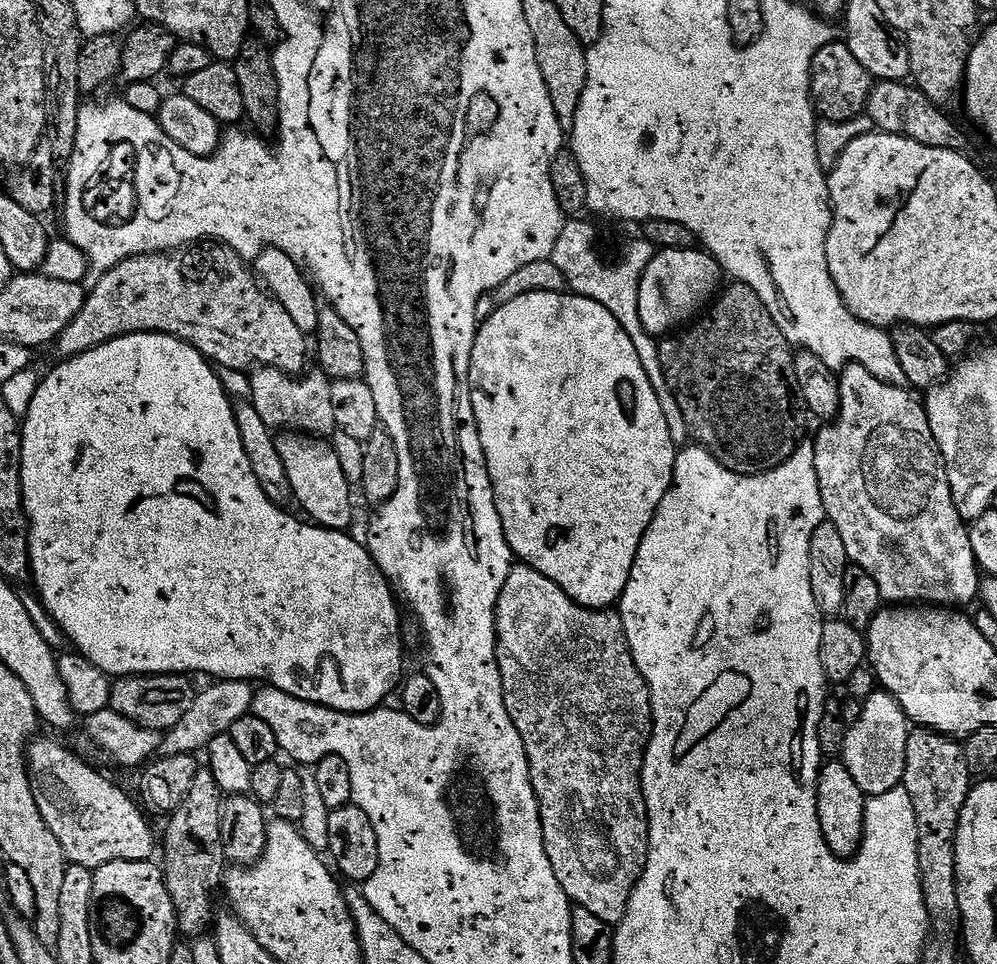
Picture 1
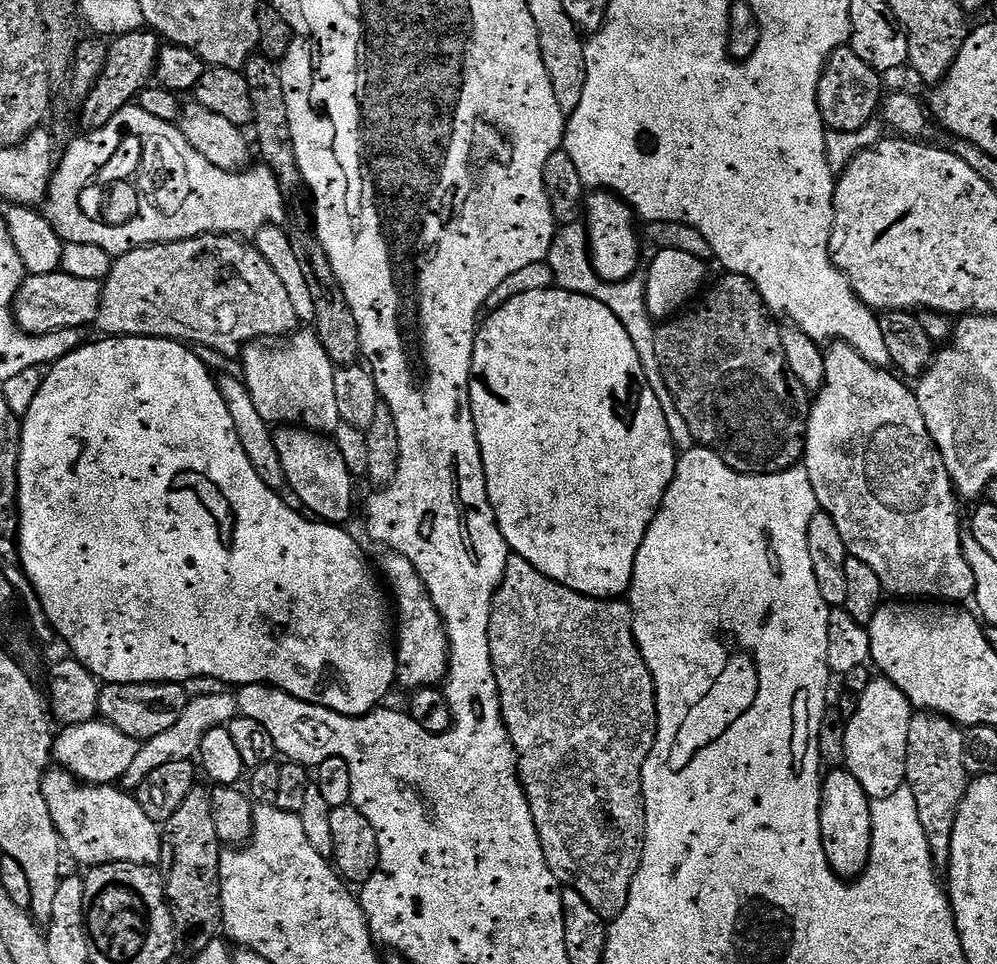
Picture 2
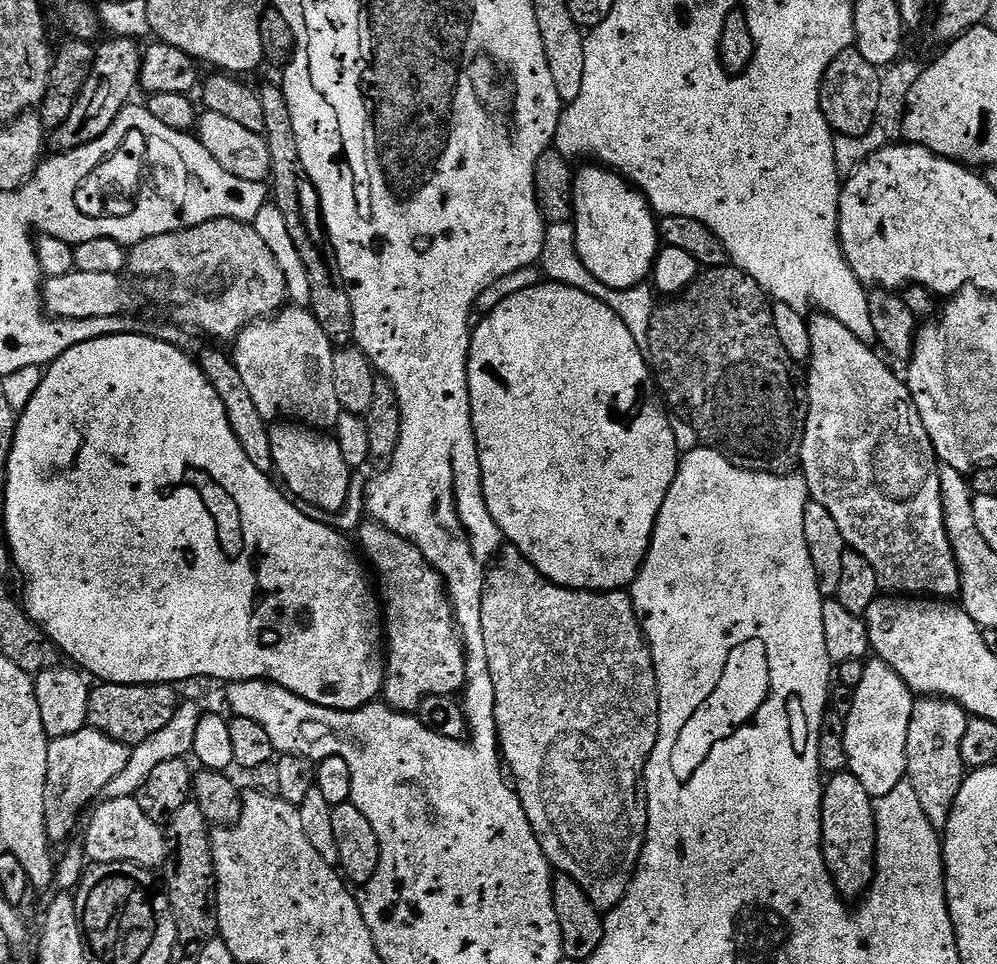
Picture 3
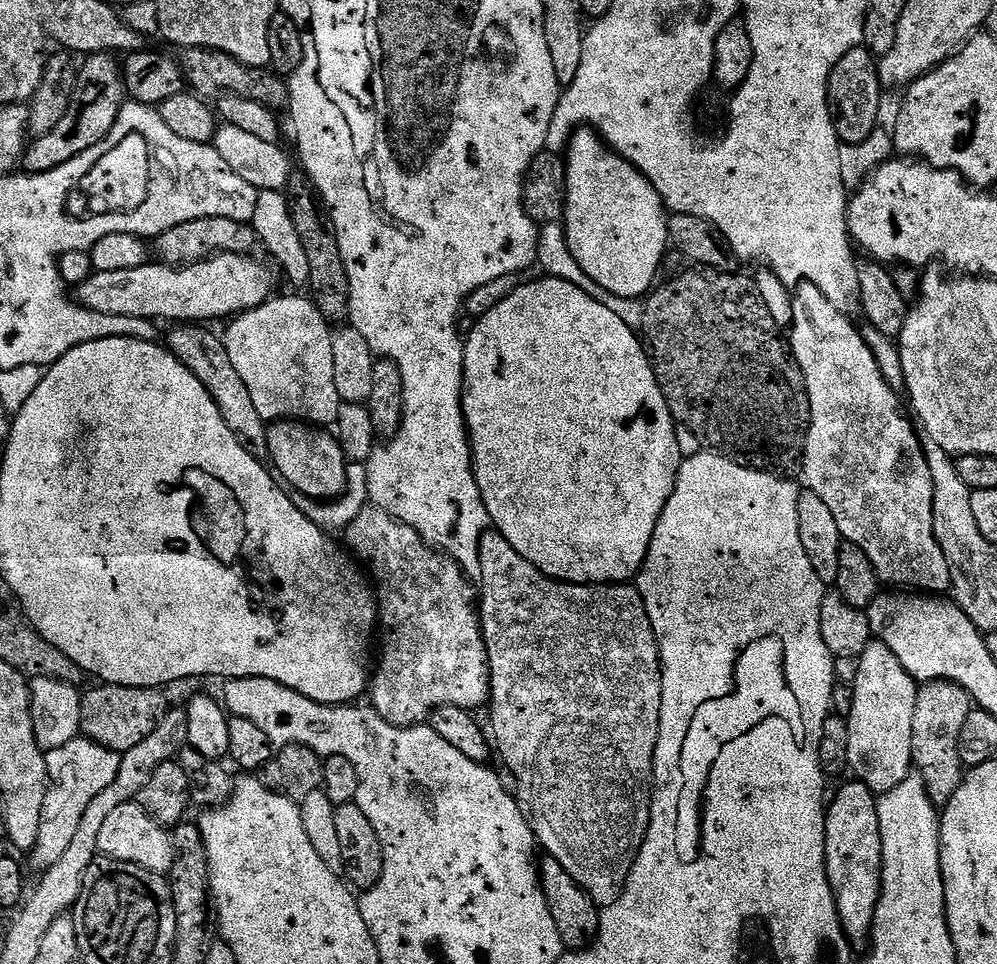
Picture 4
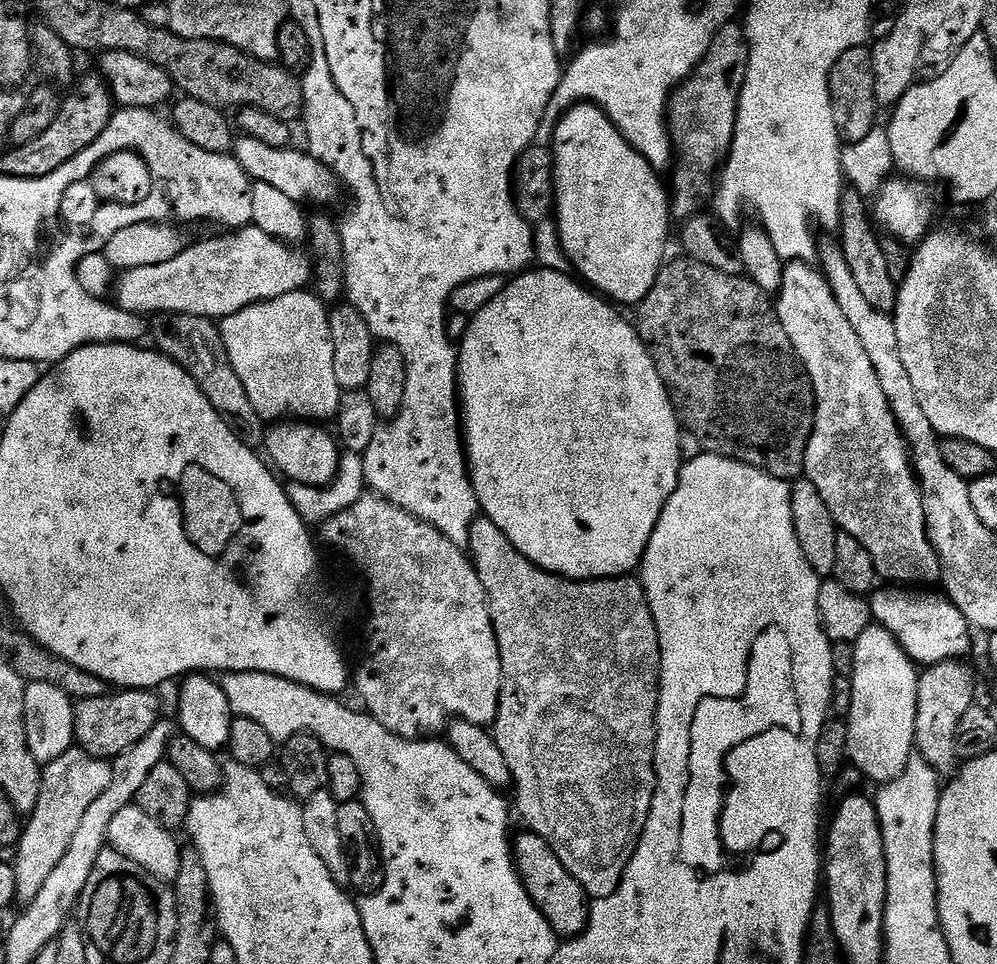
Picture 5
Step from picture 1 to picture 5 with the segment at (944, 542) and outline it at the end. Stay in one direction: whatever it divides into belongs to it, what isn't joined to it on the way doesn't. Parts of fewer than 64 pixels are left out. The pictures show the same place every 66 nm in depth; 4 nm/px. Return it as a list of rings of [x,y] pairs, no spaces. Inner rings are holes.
[[[808,262],[785,263],[782,286],[778,293],[778,299],[775,301],[776,312],[780,315],[782,326],[786,330],[786,334],[790,334],[790,342],[796,351],[796,358],[801,364],[803,364],[804,369],[808,371],[808,377],[812,379],[814,394],[816,395],[816,421],[814,422],[814,430],[812,431],[812,437],[810,438],[808,449],[806,450],[804,476],[810,482],[814,482],[814,486],[818,486],[818,494],[822,494],[826,506],[830,506],[830,514],[836,519],[837,529],[846,534],[850,534],[854,538],[858,538],[858,542],[862,542],[862,546],[866,546],[866,550],[870,550],[870,558],[874,558],[876,574],[881,581],[891,582],[896,586],[928,586],[924,584],[939,585],[942,580],[940,574],[940,559],[934,550],[934,546],[928,541],[926,514],[924,513],[924,495],[920,493],[920,482],[916,479],[916,469],[913,468],[910,463],[908,443],[905,442],[902,430],[898,426],[898,422],[890,410],[886,394],[878,382],[878,374],[874,370],[870,358],[866,355],[866,350],[862,346],[858,334],[854,334],[854,326],[850,326],[849,320],[846,319],[846,314],[842,314],[842,306],[838,306],[838,302],[830,290],[828,279],[824,276],[823,271],[821,271],[819,267],[812,267],[816,266],[813,266]]]

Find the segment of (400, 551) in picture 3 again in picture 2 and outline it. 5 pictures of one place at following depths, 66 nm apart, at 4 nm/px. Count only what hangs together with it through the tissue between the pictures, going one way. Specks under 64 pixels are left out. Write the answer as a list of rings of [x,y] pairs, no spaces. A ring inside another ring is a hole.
[[[389,551],[384,560],[384,576],[396,599],[394,643],[399,687],[415,690],[439,685],[448,674],[448,634],[438,610],[428,599],[428,591],[420,580],[415,566],[405,556]]]

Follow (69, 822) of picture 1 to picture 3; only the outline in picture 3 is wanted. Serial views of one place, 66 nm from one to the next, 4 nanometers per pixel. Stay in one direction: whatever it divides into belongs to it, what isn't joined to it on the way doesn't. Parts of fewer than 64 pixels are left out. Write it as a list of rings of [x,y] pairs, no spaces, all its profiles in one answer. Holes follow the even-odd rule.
[[[135,798],[101,799],[91,812],[92,817],[84,828],[82,847],[92,864],[137,864],[139,868],[149,870],[163,869],[164,861],[168,859],[165,829],[142,814],[142,806],[138,806]]]

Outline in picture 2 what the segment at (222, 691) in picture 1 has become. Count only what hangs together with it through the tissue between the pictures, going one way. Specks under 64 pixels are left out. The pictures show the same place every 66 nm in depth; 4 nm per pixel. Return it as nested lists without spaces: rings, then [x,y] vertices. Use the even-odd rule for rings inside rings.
[[[228,690],[220,691],[224,692],[208,692],[205,696],[193,695],[189,699],[186,710],[182,710],[178,722],[174,722],[174,726],[170,726],[170,730],[165,730],[162,734],[154,734],[154,738],[141,743],[130,770],[126,770],[124,775],[122,784],[125,789],[135,790],[144,781],[146,774],[158,770],[158,766],[166,766],[166,762],[192,760],[200,751],[202,738],[206,738],[206,734],[210,734],[210,730],[227,726],[237,716],[235,695]]]

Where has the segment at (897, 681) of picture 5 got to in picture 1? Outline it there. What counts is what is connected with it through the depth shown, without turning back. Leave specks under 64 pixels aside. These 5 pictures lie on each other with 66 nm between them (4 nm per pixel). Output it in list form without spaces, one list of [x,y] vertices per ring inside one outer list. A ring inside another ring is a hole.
[[[878,690],[863,701],[862,718],[848,726],[842,762],[865,797],[875,798],[901,787],[906,770],[906,742],[910,731],[908,715],[889,692]]]

